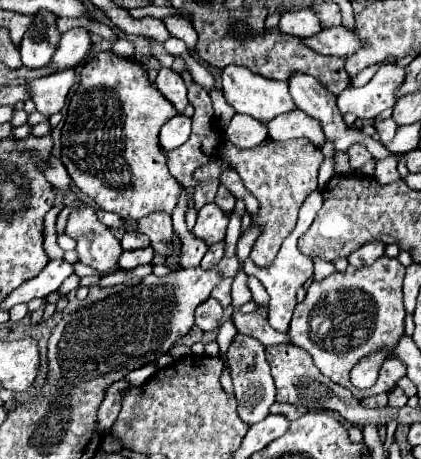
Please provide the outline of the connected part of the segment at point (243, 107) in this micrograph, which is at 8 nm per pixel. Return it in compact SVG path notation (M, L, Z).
M228 66L226 70L222 70L222 90L224 90L224 98L230 106L236 108L236 112L240 114L248 114L252 118L256 118L258 122L266 124L272 118L284 114L284 112L292 112L296 110L296 104L288 92L288 84L286 82L276 82L276 80L268 80L264 76L258 76L254 72L250 72L248 68L242 66Z

